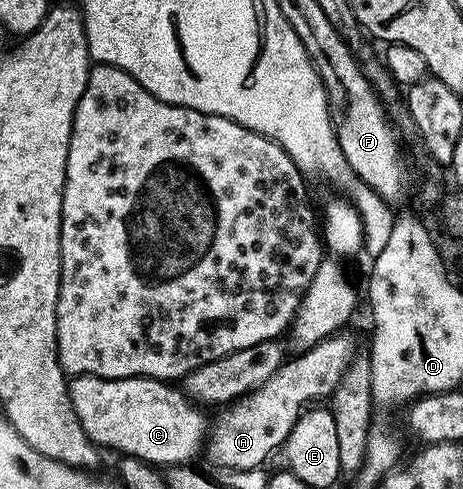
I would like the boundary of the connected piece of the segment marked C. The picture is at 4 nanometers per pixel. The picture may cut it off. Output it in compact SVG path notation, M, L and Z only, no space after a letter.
M83 375L69 381L69 394L75 415L79 415L79 423L83 423L83 431L87 431L94 445L102 450L114 449L117 455L138 457L154 467L185 467L196 453L198 456L202 452L207 436L206 410L189 400L189 396L176 384L158 381L156 377L107 379Z

